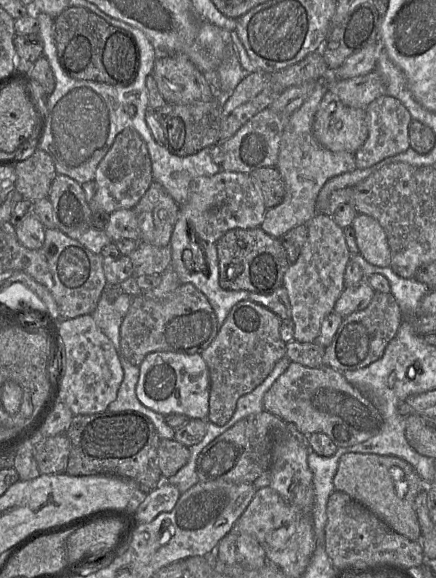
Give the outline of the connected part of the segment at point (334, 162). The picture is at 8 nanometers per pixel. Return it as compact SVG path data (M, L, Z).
M325 78L316 81L318 84L314 91L289 117L280 140L276 169L285 184L284 198L279 205L267 209L264 221L260 225L267 234L279 239L291 229L306 225L316 215L318 194L329 179L357 168L354 154L330 151L320 145L313 135L314 116L323 96L329 91L329 82Z

